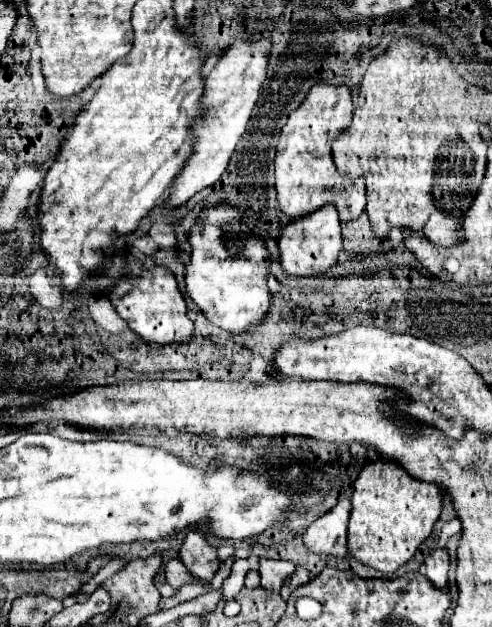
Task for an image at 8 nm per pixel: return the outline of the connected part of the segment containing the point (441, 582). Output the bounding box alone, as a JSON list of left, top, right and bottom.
[426,549,450,589]

